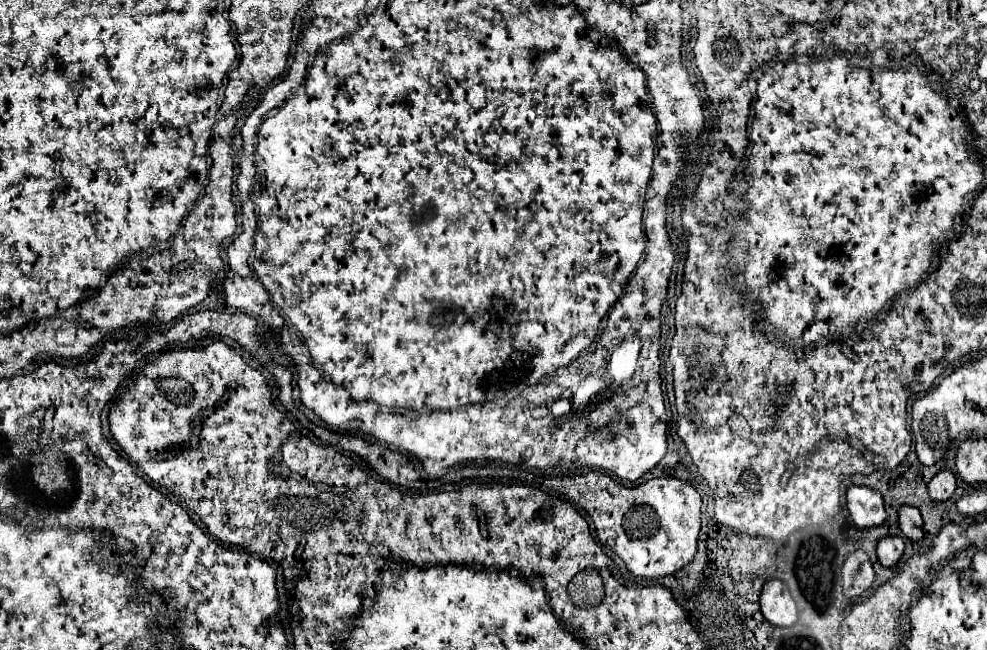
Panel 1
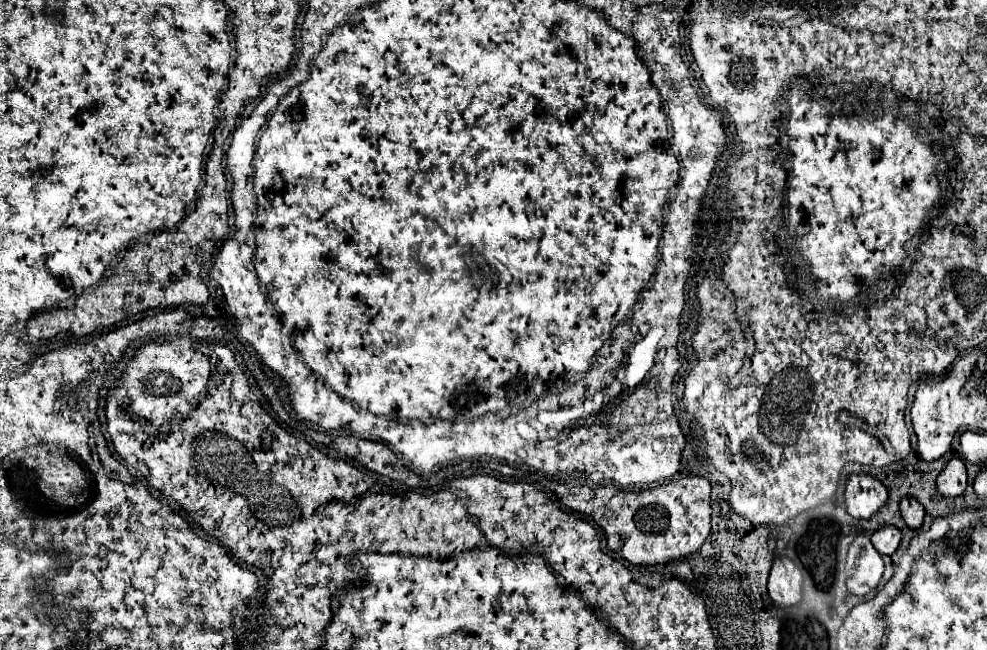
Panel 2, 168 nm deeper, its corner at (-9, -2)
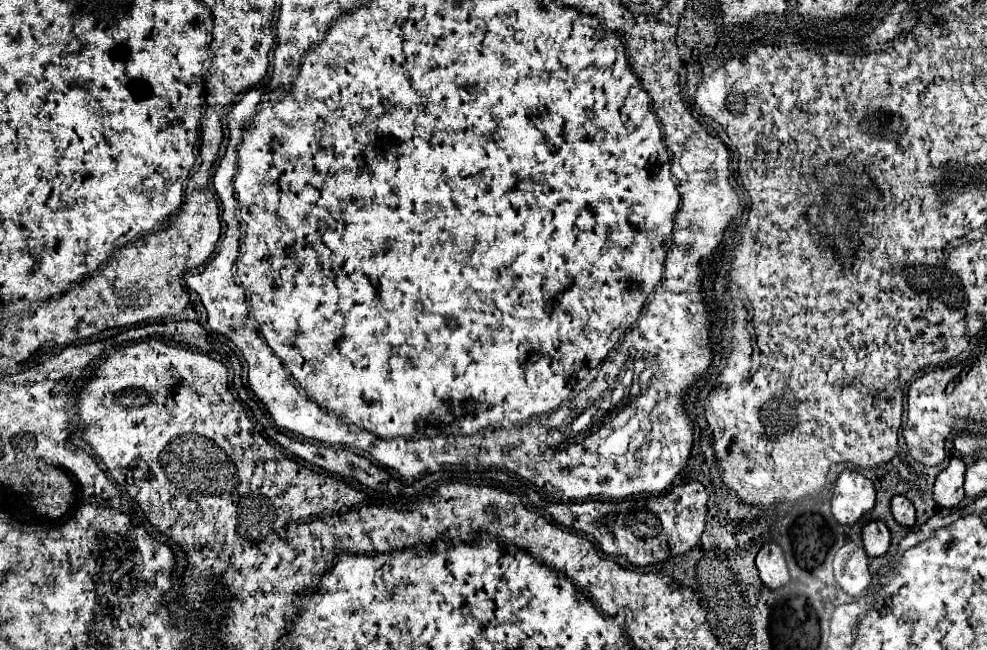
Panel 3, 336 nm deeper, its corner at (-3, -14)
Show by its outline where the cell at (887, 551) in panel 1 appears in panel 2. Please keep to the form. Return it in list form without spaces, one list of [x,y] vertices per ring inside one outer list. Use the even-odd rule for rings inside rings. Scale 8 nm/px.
[[[884,525],[872,535],[872,545],[880,555],[892,555],[900,545],[902,533],[894,525]]]

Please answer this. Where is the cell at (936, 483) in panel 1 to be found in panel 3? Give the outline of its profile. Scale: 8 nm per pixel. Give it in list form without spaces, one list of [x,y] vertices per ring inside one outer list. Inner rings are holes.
[[[954,457],[950,465],[936,477],[934,501],[940,507],[950,509],[964,499],[964,471],[966,471],[964,461]]]

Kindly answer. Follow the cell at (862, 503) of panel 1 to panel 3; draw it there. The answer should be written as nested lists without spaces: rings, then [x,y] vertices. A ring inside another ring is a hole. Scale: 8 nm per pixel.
[[[844,471],[832,495],[832,515],[838,523],[850,527],[854,525],[864,513],[872,511],[876,505],[876,491],[870,479],[860,473]]]

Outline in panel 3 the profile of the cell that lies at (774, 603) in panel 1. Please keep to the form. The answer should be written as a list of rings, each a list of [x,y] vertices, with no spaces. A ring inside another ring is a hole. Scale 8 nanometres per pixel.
[[[766,543],[756,555],[756,567],[760,571],[760,579],[772,591],[786,587],[790,583],[788,567],[782,555],[782,549],[776,543]]]

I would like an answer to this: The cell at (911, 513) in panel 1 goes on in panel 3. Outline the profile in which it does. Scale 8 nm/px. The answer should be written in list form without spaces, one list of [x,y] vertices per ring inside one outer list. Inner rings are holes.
[[[898,495],[892,499],[892,515],[894,515],[896,523],[900,523],[904,527],[914,527],[914,523],[916,523],[914,505],[904,495]]]

